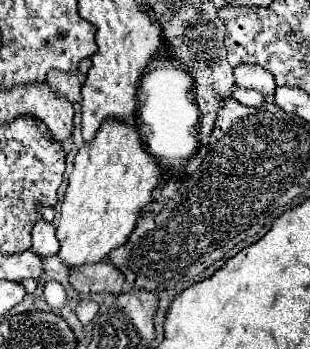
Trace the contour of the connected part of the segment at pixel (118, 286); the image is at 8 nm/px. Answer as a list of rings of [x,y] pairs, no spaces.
[[[101,261],[99,265],[69,269],[69,283],[83,295],[119,293],[123,289],[125,275],[111,261]]]

